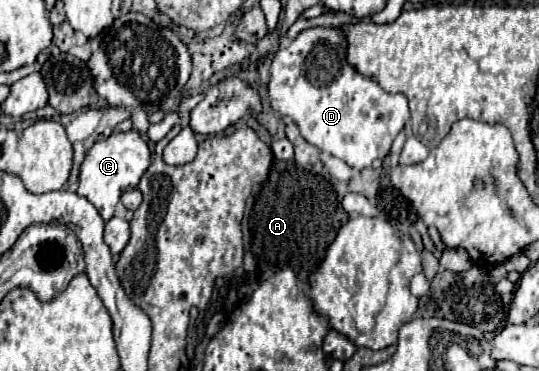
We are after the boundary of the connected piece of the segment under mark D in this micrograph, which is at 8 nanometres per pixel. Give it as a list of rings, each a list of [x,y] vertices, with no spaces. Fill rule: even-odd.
[[[307,28],[289,46],[277,50],[271,62],[269,100],[271,108],[281,116],[289,116],[301,130],[303,138],[323,152],[345,160],[351,168],[369,168],[375,158],[389,154],[391,142],[409,120],[409,106],[405,94],[385,92],[373,78],[359,74],[347,62],[347,38],[341,28]]]

